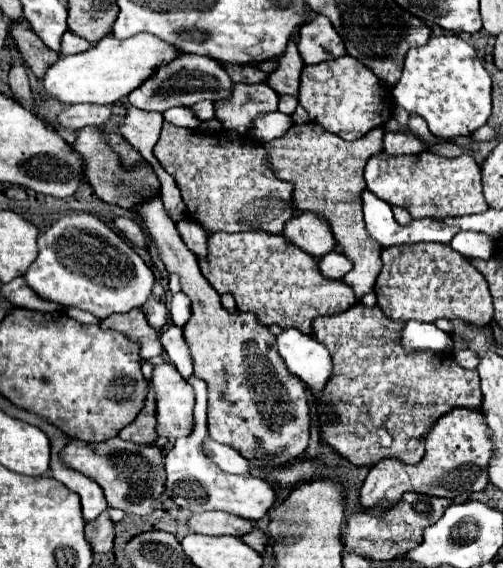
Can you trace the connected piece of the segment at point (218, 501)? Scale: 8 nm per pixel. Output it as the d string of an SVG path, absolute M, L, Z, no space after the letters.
M190 377L188 383L196 391L196 409L194 409L194 431L188 437L180 437L176 445L168 451L164 465L168 473L166 489L176 505L190 509L192 513L202 511L226 511L232 515L240 515L244 519L258 521L268 513L268 509L276 501L276 491L268 479L252 477L252 475L230 475L224 473L220 467L216 467L210 459L206 459L206 453L202 451L202 443L208 439L208 427L206 427L206 407L208 407L208 391L206 383L198 377Z

